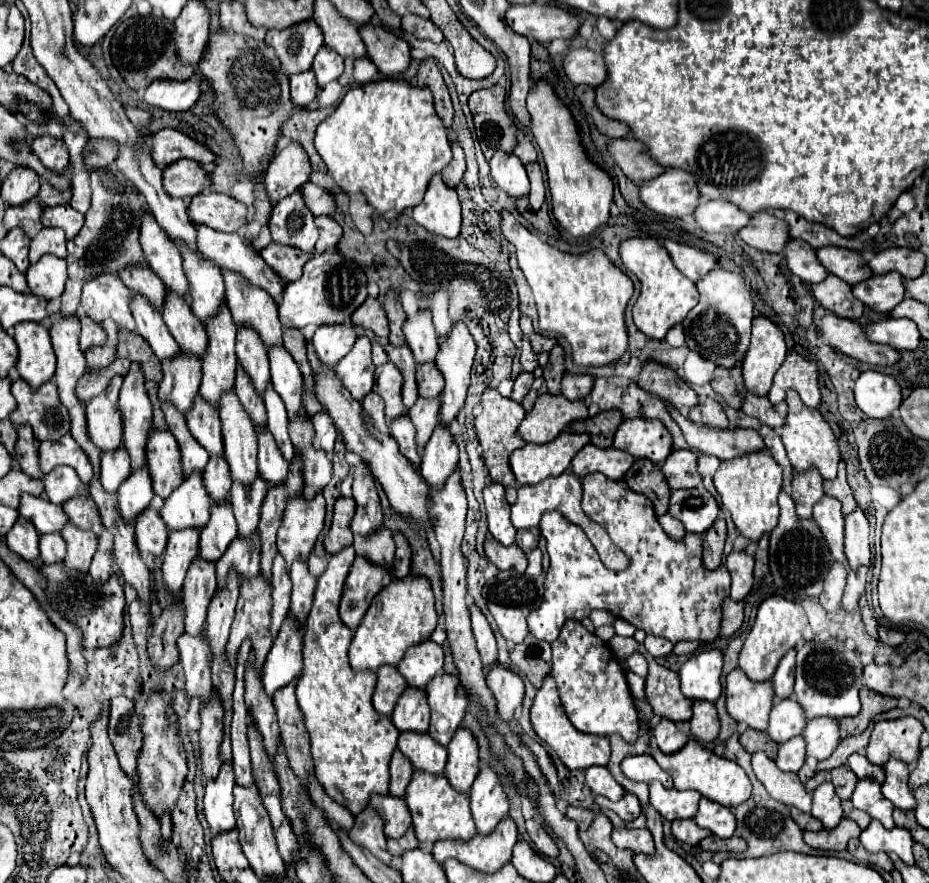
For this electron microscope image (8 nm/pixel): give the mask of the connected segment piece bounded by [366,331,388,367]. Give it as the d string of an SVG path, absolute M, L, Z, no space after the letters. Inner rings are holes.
M366 331L366 335L370 335L370 339L372 339L372 359L374 359L374 365L376 365L376 367L380 367L380 365L388 363L388 355L384 355L384 349L382 349L382 345L380 345L378 337L376 337L376 335L372 335L370 331Z

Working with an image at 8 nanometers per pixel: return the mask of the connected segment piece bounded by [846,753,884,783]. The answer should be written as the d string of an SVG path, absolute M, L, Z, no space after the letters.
M858 753L850 755L846 765L856 773L858 779L876 779L878 783L884 781L884 769L878 765L872 765L864 755L858 755Z

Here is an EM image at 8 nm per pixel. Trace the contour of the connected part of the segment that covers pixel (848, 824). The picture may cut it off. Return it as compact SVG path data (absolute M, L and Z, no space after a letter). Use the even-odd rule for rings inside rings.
M842 819L834 829L822 831L804 831L804 841L820 851L842 851L852 837L860 835L860 827L852 819Z

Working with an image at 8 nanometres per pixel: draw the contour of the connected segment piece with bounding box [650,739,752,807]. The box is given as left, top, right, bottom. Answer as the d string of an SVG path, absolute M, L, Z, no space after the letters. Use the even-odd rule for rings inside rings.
M690 739L680 751L670 753L670 755L658 751L654 745L652 745L652 749L654 749L654 751L650 751L652 757L656 759L656 763L664 771L668 771L672 775L676 789L700 791L706 799L712 799L712 801L716 801L716 803L720 803L724 807L738 807L752 793L752 783L750 783L748 775L744 773L744 769L738 763L734 763L734 761L730 761L726 757L718 757L714 751L704 747L696 739Z

